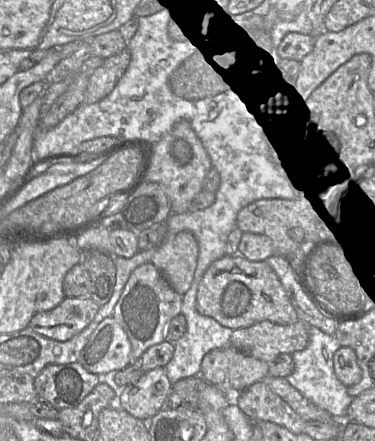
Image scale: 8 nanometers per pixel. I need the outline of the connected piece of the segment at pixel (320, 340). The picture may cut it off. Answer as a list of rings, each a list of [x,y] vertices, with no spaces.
[[[310,327],[310,341],[303,350],[292,353],[295,363],[293,372],[286,378],[306,399],[330,413],[336,419],[347,421],[347,411],[354,397],[347,393],[347,387],[337,378],[334,371],[334,353],[341,347],[335,335],[329,335],[317,327]]]

